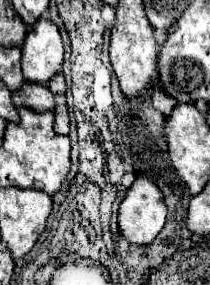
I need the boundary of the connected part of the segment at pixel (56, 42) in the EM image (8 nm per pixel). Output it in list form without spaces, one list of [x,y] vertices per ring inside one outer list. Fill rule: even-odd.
[[[41,19],[33,29],[29,29],[25,43],[21,47],[21,67],[29,83],[47,85],[63,67],[63,39],[59,29]]]

